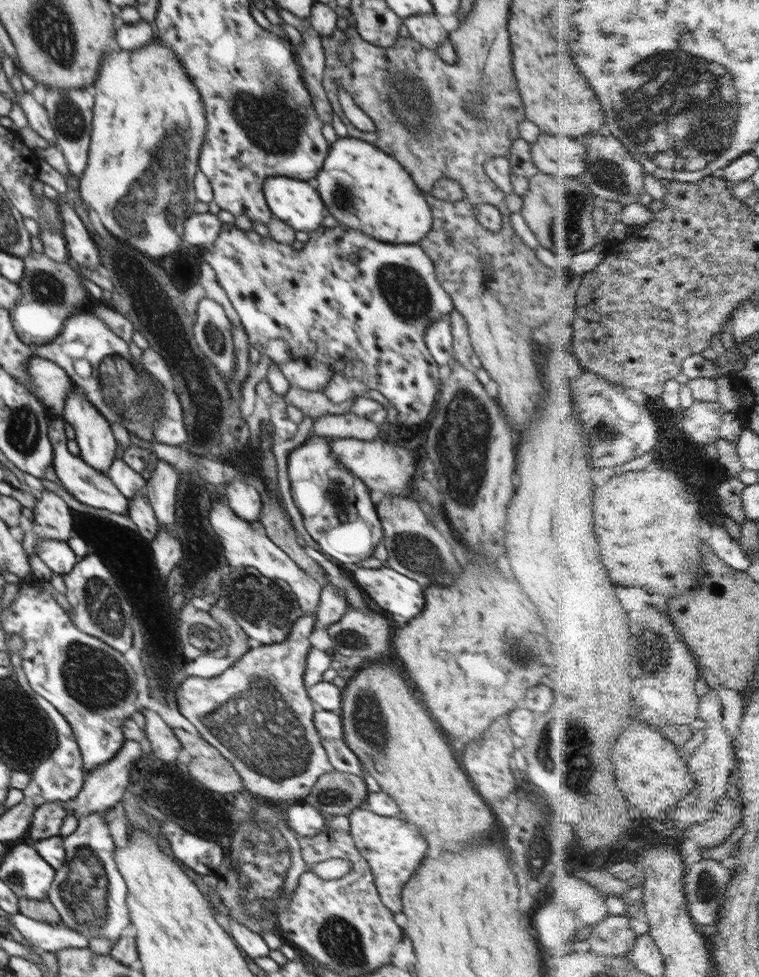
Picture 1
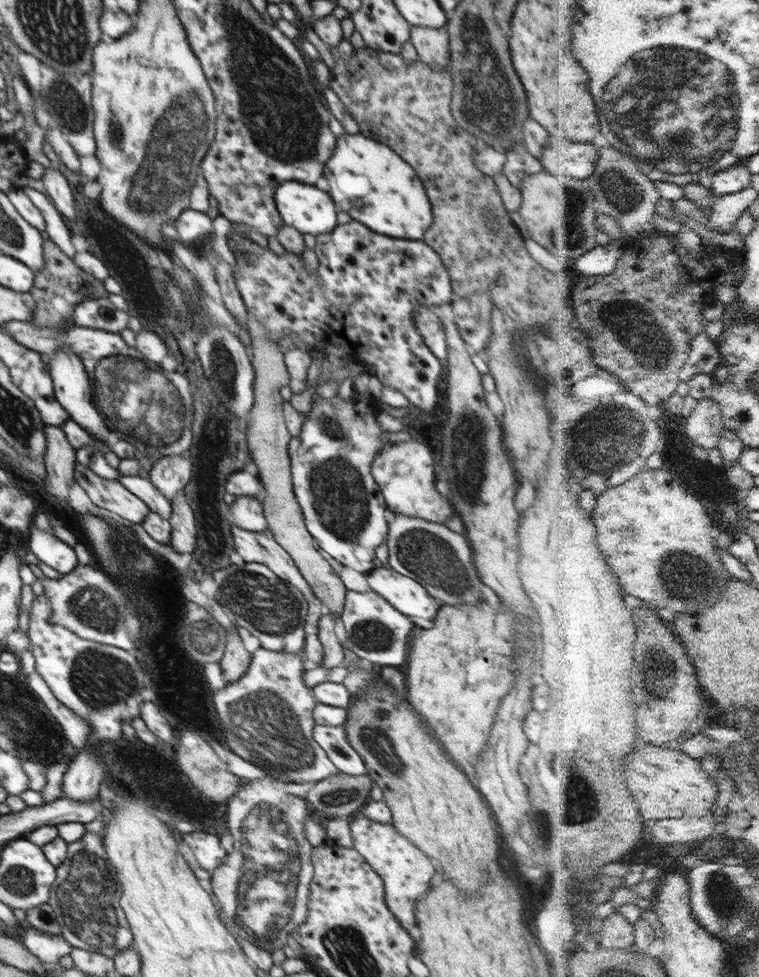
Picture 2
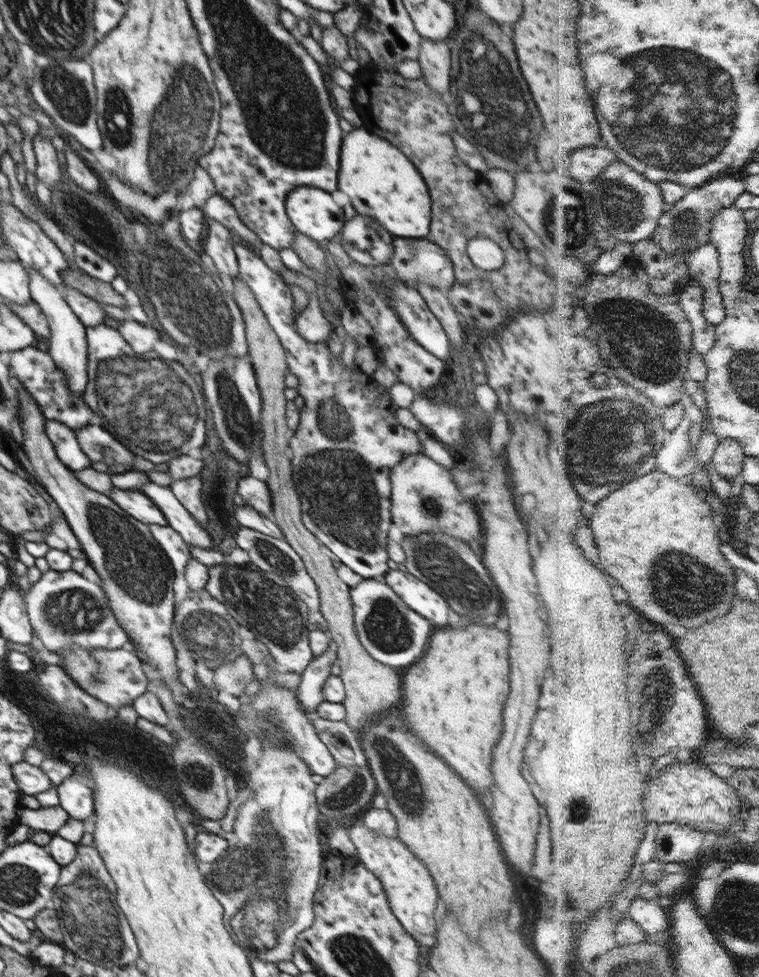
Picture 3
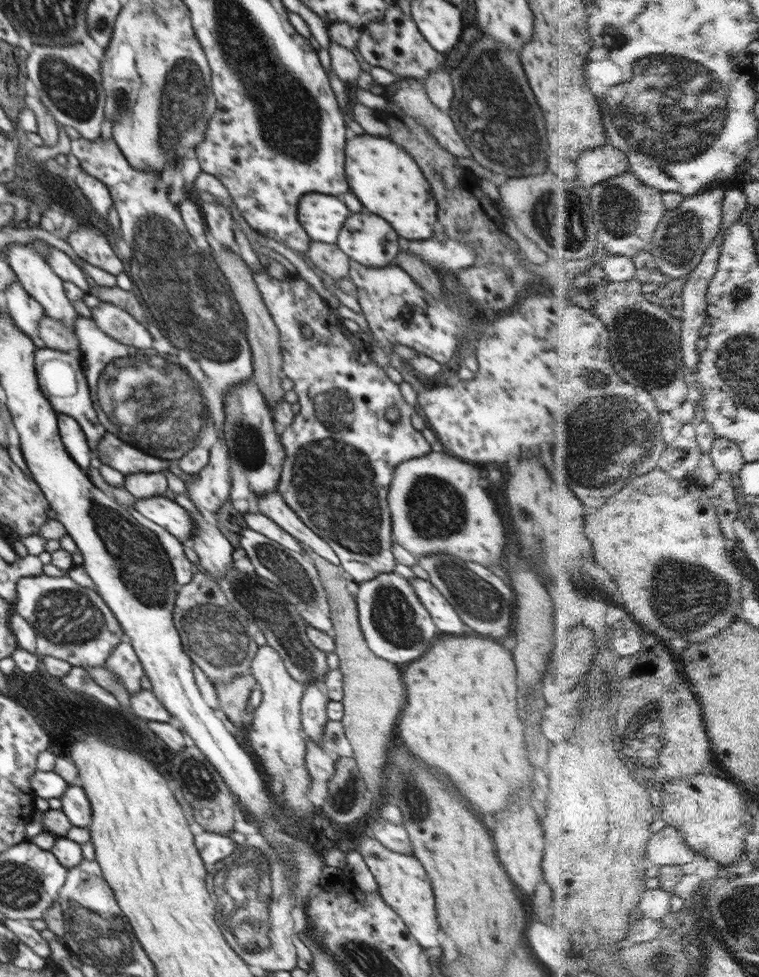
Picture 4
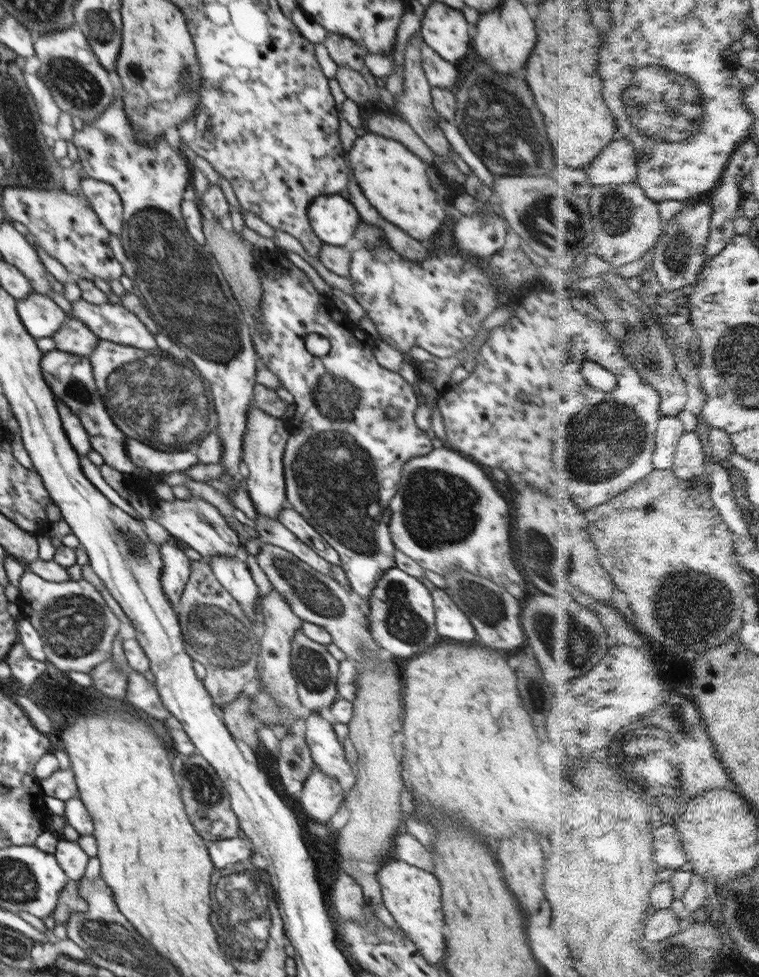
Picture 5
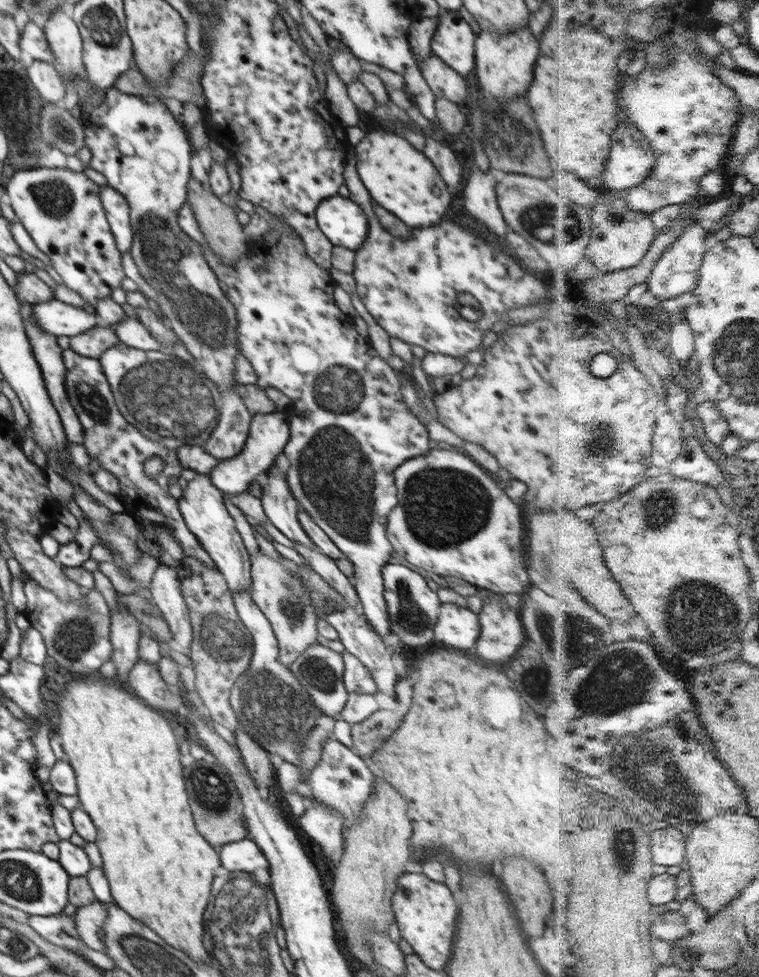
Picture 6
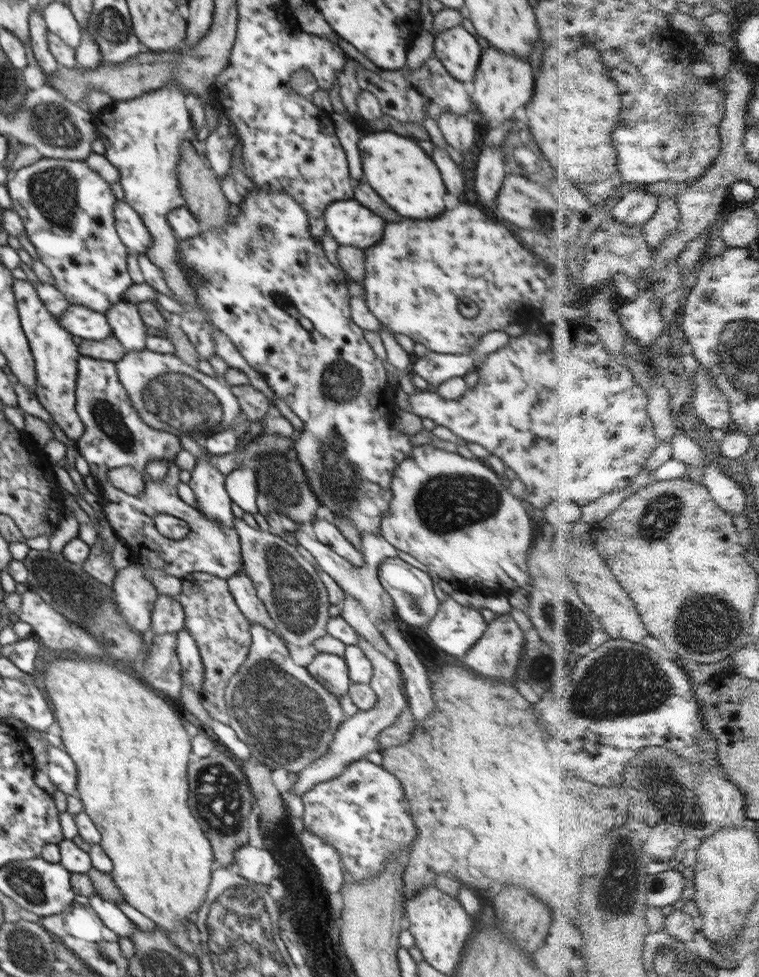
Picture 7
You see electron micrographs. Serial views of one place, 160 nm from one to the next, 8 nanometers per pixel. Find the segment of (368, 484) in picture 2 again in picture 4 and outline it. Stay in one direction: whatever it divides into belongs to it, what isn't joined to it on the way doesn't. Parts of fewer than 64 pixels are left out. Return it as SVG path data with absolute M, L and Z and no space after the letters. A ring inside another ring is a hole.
M266 270L254 274L254 277L258 288L260 289L262 298L264 299L265 305L279 330L283 360L282 370L284 372L284 376L290 378L293 382L293 389L298 395L298 400L301 406L300 412L295 415L291 426L281 428L280 436L281 443L285 448L285 460L283 461L283 468L281 469L281 476L279 477L278 482L280 488L279 492L281 492L285 503L302 519L302 522L308 528L311 528L314 534L322 538L322 540L332 548L333 552L338 555L338 558L342 563L341 565L344 567L344 571L350 574L350 578L352 578L355 583L364 583L378 577L379 575L393 573L395 571L397 561L392 554L393 537L391 530L391 512L387 503L388 488L392 482L393 474L398 464L405 460L410 460L411 458L424 456L431 451L431 444L422 436L421 431L415 429L411 423L412 415L418 410L403 397L400 385L395 383L388 376L385 368L379 367L378 364L372 360L372 357L365 355L366 349L363 346L354 345L352 342L348 342L346 339L347 329L344 327L342 320L339 320L339 318L333 313L333 310L326 304L325 300L311 284L308 284L308 282L302 278L290 277L289 281L279 281L278 279L272 278ZM303 326L307 326L311 332L314 332L314 334L312 334L312 338L304 338L304 336L302 336ZM330 390L338 394L338 402L344 402L344 404L348 406L350 416L352 416L352 420L350 420L350 428L340 430L340 432L332 432L332 428L328 428L328 426L322 422L322 418L316 418L316 416L318 416L318 412L316 412L316 406L318 406L318 404L316 404L314 400L318 400L318 394L332 394ZM387 408L398 409L401 418L398 419L398 421L394 421L394 423L388 421L385 415Z

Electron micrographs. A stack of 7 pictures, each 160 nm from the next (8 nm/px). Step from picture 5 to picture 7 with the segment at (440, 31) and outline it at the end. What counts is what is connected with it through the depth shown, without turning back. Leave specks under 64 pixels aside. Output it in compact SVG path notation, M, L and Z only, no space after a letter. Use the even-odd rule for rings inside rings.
M462 24L436 33L434 37L434 56L456 81L471 85L483 51L476 38Z

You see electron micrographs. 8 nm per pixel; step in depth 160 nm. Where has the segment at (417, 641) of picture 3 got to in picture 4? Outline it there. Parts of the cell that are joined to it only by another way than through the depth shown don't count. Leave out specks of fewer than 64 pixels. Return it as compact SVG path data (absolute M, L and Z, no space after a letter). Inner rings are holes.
M398 573L382 574L360 583L355 601L359 623L369 649L388 662L404 664L416 660L430 648L434 636L438 634L435 622L420 604L416 591Z

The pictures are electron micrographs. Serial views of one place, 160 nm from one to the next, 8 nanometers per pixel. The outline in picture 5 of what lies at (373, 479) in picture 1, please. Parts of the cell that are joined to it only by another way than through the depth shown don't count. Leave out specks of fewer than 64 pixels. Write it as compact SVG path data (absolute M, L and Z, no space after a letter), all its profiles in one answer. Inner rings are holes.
M443 446L408 460L402 467L396 496L389 504L389 534L394 547L422 568L438 575L466 571L498 586L522 584L520 568L512 562L510 510L482 466ZM474 504L474 528L472 528Z

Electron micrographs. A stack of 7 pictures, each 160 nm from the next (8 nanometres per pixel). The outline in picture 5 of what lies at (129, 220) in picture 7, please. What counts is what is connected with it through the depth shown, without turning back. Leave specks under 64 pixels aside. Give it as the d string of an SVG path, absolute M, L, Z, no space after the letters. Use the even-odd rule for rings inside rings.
M88 176L81 177L80 186L89 206L96 211L101 223L111 234L120 238L124 206L118 192L110 184Z

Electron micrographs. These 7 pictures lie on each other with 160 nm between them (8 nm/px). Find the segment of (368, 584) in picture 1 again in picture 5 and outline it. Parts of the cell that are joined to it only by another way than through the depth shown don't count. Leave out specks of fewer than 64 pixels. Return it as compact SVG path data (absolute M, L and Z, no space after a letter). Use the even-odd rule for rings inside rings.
M442 589L431 590L434 604L435 625L442 640L454 640L454 644L474 644L477 634L470 619L452 602Z

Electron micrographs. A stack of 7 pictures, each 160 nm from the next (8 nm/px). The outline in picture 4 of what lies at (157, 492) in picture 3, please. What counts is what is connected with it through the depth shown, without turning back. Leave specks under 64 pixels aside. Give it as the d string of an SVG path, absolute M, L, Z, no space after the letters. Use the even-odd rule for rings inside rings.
M175 493L174 500L191 514L195 522L195 530L192 531L192 537L188 538L188 542L190 542L190 548L198 555L199 564L208 571L210 576L222 577L228 569L234 567L235 562L232 560L234 548L218 527L210 525L202 517L190 499L182 493Z

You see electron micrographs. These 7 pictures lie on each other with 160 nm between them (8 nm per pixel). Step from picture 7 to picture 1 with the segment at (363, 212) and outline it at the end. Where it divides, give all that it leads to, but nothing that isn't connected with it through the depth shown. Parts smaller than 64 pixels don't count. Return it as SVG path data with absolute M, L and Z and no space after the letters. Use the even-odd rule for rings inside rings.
M271 176L265 180L262 190L273 216L294 230L310 233L321 227L324 204L320 194L307 181Z

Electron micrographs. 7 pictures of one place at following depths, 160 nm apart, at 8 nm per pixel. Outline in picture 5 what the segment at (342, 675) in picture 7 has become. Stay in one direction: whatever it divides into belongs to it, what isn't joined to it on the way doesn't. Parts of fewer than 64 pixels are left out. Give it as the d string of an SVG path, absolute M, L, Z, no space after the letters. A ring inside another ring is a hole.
M302 631L293 636L292 666L294 679L298 684L297 693L306 712L322 712L324 708L331 708L339 697L336 680L339 661L332 657L326 645L308 638Z

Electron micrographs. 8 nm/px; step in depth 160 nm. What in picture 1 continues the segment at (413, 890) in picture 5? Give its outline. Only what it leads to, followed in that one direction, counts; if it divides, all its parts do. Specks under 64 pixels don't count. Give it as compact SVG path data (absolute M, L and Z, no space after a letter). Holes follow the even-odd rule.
M364 805L354 809L348 818L349 833L362 858L365 858L370 865L381 901L392 912L403 912L401 894L405 884L410 880L410 876L417 871L425 858L428 848L425 837L414 825L410 825L400 816L380 816Z

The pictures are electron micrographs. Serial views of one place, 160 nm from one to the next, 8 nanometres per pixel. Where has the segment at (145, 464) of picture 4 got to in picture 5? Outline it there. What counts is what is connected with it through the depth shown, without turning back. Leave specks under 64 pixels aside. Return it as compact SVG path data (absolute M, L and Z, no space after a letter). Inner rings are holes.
M125 437L125 449L130 460L148 474L184 471L199 463L198 455L193 452L159 451L130 437Z

